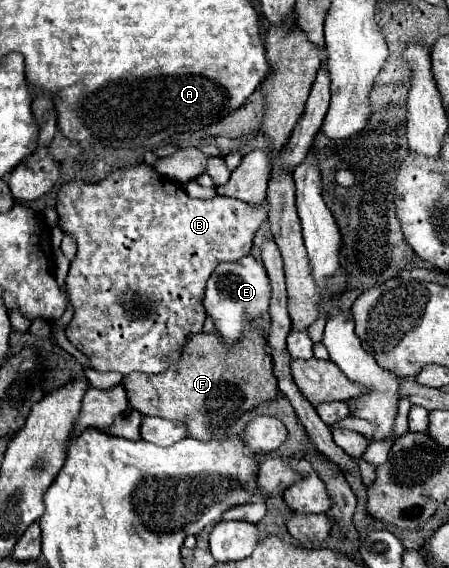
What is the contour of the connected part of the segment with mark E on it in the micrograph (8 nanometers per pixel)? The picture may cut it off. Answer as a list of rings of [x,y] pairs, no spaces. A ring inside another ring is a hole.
[[[252,255],[242,257],[238,261],[222,261],[210,275],[204,291],[204,307],[206,313],[214,319],[216,331],[222,335],[226,345],[234,345],[246,323],[260,327],[266,335],[270,329],[268,317],[268,301],[270,301],[270,283],[264,271],[264,265],[258,263]],[[246,319],[260,319],[260,321],[246,321]]]

